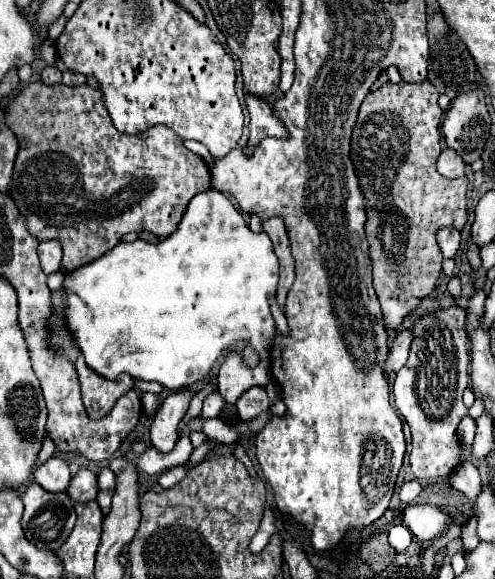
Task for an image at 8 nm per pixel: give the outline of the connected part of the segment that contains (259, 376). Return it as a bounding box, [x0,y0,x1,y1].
[218,351,270,403]

